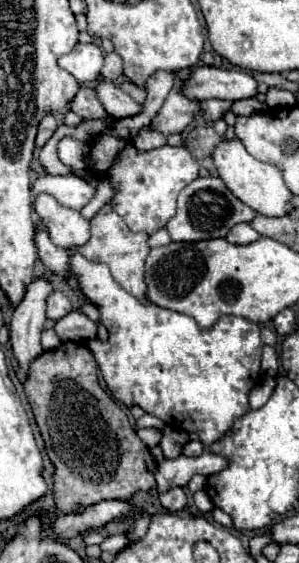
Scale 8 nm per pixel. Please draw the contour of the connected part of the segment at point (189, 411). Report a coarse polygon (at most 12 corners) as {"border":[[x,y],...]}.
{"border":[[50,241],[109,340],[86,340],[107,388],[165,424],[219,440],[251,410],[257,324],[143,304]]}

